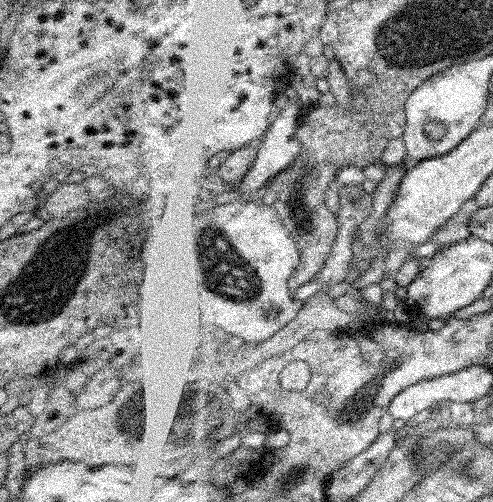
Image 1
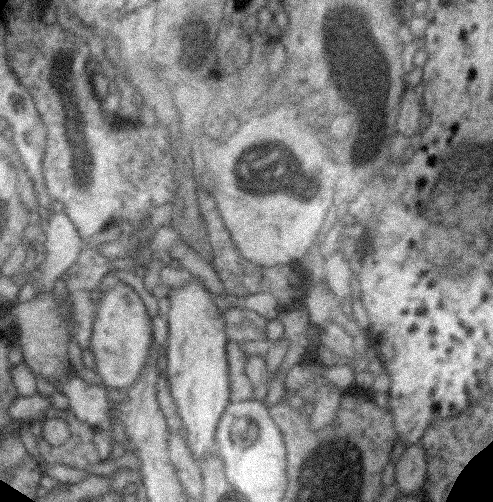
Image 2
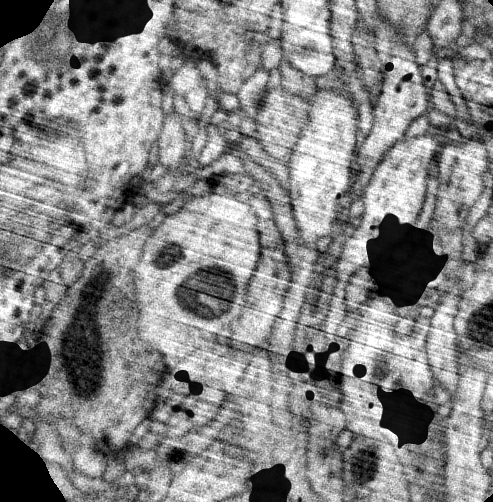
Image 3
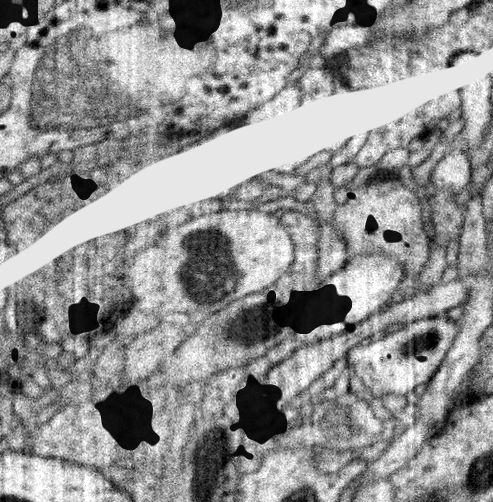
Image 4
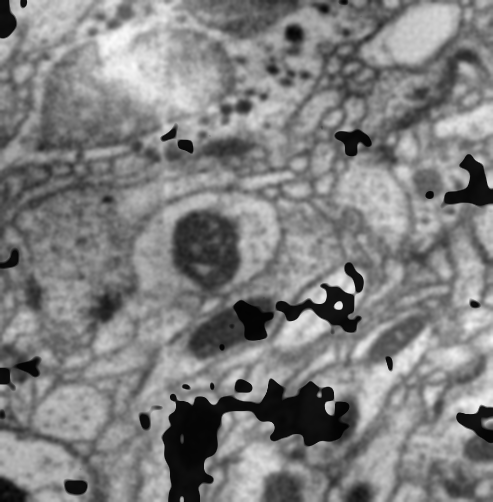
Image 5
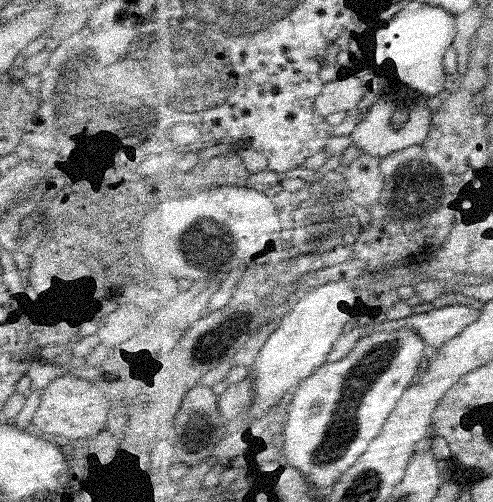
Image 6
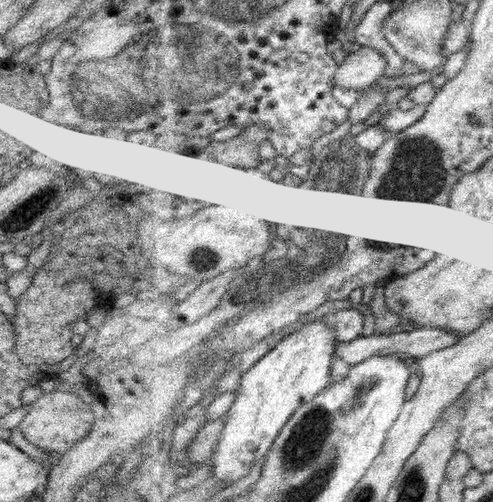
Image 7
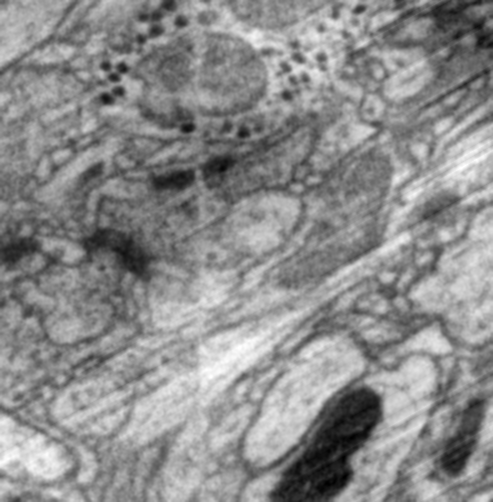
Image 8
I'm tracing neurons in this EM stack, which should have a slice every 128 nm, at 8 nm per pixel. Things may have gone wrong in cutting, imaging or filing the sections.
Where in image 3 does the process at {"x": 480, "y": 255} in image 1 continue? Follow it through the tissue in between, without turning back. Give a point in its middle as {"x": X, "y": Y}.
{"x": 395, "y": 198}

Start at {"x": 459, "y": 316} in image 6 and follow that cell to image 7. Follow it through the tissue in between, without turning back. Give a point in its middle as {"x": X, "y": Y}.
{"x": 421, "y": 342}

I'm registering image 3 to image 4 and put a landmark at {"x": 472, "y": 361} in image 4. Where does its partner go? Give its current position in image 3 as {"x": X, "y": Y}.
{"x": 447, "y": 173}

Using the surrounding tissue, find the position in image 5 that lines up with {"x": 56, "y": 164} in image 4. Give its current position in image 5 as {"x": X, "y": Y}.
{"x": 64, "y": 180}

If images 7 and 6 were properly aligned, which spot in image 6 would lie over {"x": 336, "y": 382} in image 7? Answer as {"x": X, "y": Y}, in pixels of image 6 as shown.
{"x": 343, "y": 361}

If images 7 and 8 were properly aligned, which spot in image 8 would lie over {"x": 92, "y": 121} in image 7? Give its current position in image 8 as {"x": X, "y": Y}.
{"x": 123, "y": 134}

